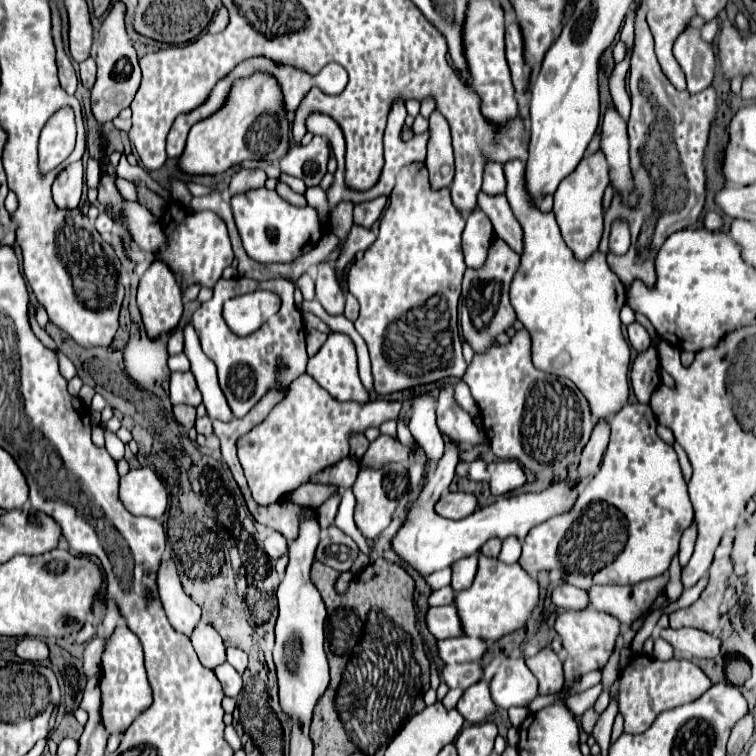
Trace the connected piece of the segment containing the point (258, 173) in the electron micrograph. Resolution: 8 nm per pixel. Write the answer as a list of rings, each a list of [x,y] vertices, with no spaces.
[[[261,168],[257,170],[239,170],[233,178],[231,178],[231,184],[229,184],[229,196],[237,196],[237,194],[245,194],[249,190],[257,190],[265,184],[267,176]]]

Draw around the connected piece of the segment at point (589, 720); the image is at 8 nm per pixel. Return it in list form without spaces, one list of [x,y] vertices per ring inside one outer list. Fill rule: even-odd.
[[[593,708],[585,710],[585,714],[581,716],[581,728],[583,728],[583,732],[587,732],[587,734],[591,736],[591,734],[593,734],[593,728],[595,728],[595,724],[597,724],[597,720],[599,720],[599,714],[597,714]]]

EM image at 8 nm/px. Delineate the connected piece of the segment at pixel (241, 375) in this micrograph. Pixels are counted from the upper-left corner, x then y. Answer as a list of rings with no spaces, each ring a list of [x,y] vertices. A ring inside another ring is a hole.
[[[221,278],[215,284],[213,298],[203,302],[191,318],[191,324],[195,326],[195,330],[199,334],[203,352],[215,362],[215,366],[219,370],[219,384],[221,384],[221,390],[229,402],[229,408],[235,418],[243,418],[253,408],[253,404],[267,392],[267,388],[289,386],[306,371],[305,326],[303,326],[303,316],[293,302],[293,290],[295,290],[295,286],[289,280],[269,280],[269,282],[259,284],[249,278],[231,278],[231,280]],[[257,288],[271,290],[281,298],[279,312],[273,318],[269,318],[251,336],[239,338],[235,334],[229,334],[229,328],[221,316],[223,302],[233,296],[239,296],[239,294],[255,292]],[[279,356],[285,362],[285,372],[281,376],[277,376],[277,358]]]

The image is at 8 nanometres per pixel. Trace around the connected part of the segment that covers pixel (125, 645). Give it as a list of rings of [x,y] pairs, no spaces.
[[[123,622],[123,628],[115,628],[111,634],[107,648],[103,652],[103,676],[101,676],[101,716],[105,720],[105,726],[109,732],[125,732],[129,724],[137,718],[141,710],[147,708],[151,702],[151,692],[147,692],[149,682],[145,676],[145,666],[143,666],[143,650],[139,638],[127,628]]]

